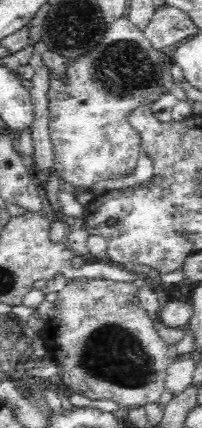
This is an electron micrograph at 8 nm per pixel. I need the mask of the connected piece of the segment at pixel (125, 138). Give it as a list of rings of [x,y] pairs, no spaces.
[[[126,16],[108,24],[103,41],[86,57],[67,68],[67,79],[60,81],[50,73],[48,132],[55,148],[54,171],[72,189],[88,190],[103,178],[125,175],[130,178],[140,154],[140,134],[125,120],[125,114],[147,100],[159,99],[166,92],[167,77],[162,72],[164,56],[153,48],[151,40]]]

